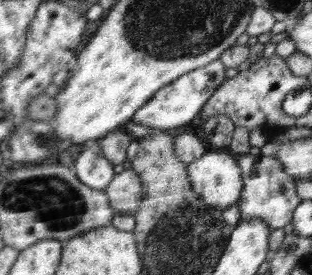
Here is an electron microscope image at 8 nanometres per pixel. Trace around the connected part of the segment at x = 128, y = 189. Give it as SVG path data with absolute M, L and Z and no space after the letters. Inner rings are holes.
M133 168L125 169L113 178L105 192L108 193L113 209L118 213L134 214L143 203L143 180Z

